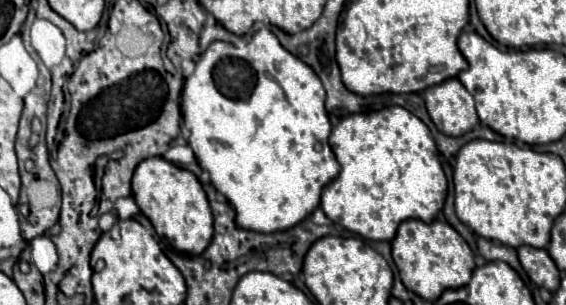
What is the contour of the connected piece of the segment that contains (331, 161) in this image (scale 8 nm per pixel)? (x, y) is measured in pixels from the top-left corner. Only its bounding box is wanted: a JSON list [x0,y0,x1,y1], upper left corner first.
[181,28,339,232]

